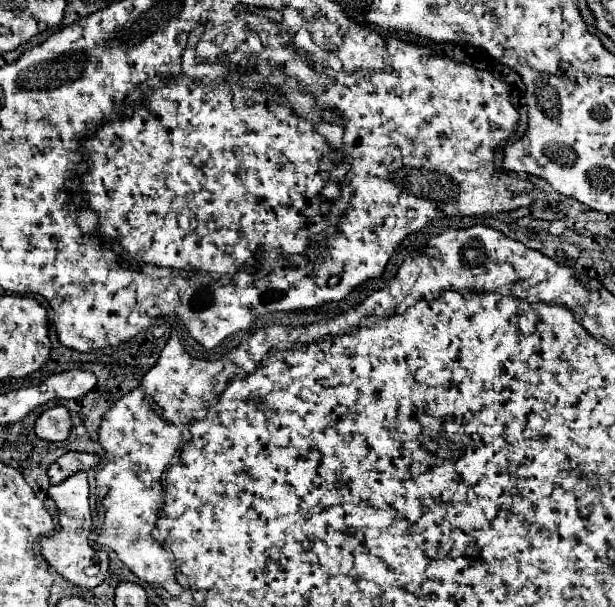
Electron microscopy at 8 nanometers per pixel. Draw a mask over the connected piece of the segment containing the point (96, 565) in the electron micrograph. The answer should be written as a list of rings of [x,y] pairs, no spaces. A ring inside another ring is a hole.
[[[79,471],[75,475],[71,475],[69,479],[65,479],[59,485],[51,485],[47,495],[55,501],[57,509],[59,509],[59,525],[61,531],[51,535],[51,537],[43,537],[41,539],[41,553],[45,557],[45,561],[49,563],[49,567],[53,567],[61,577],[65,577],[67,581],[71,581],[77,587],[83,589],[93,589],[97,585],[103,583],[105,575],[107,575],[107,567],[109,567],[109,557],[107,553],[95,551],[89,545],[89,533],[91,533],[91,513],[89,513],[89,485],[87,485],[87,473]]]

